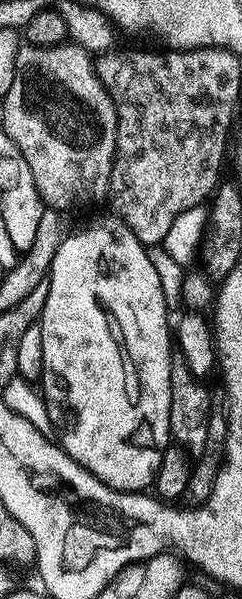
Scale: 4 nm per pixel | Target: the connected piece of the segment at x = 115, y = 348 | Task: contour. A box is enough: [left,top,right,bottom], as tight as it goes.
[38,218,173,492]

